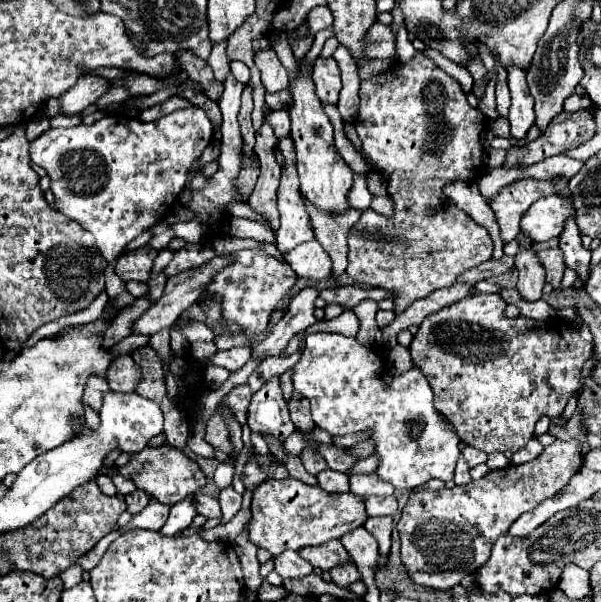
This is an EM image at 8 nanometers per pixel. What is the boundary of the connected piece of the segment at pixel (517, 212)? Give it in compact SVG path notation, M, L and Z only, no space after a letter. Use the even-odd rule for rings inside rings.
M519 179L519 181L513 181L513 183L501 187L501 191L493 199L489 199L489 205L495 211L495 219L497 219L503 243L509 243L517 237L521 215L539 197L547 197L553 193L563 193L563 195L567 193L569 195L567 181L563 179L557 185L553 185L551 181Z

